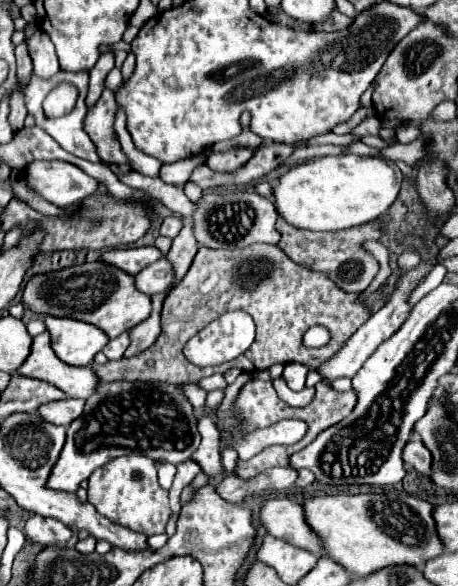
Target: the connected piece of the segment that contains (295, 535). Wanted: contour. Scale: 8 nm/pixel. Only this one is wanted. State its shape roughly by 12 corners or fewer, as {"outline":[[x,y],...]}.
{"outline":[[264,500],[260,524],[270,536],[324,556],[302,506]]}

